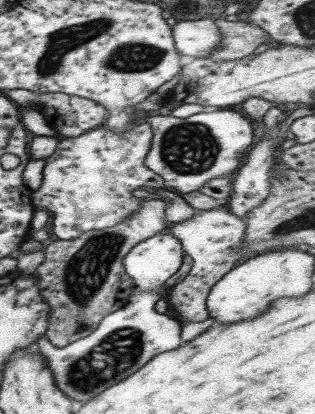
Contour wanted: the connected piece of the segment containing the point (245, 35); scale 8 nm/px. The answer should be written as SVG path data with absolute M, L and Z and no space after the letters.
M215 20L217 31L219 31L220 39L216 44L217 48L209 54L208 58L213 61L231 61L238 60L251 55L259 44L270 42L267 32L261 28L250 24L249 22L229 22L227 20Z

